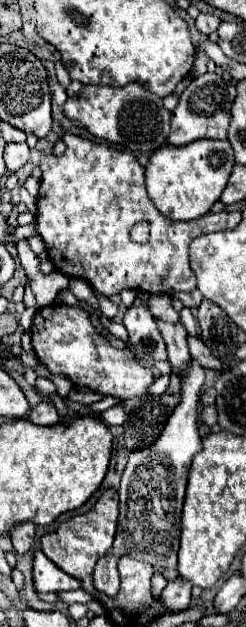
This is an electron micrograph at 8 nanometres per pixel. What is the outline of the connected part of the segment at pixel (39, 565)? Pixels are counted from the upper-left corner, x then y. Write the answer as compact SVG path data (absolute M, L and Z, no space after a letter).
M35 552L33 578L35 578L37 592L65 592L65 590L81 588L79 580L67 576L61 568L51 564L51 560L43 552Z

